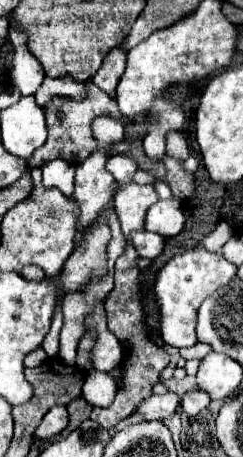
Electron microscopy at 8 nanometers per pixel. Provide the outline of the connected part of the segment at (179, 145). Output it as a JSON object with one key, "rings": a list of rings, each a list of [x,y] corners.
{"rings":[[[170,132],[166,136],[166,156],[176,158],[176,160],[186,160],[190,156],[188,144],[180,132]]]}

